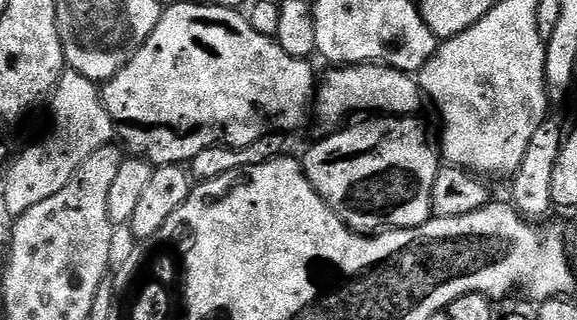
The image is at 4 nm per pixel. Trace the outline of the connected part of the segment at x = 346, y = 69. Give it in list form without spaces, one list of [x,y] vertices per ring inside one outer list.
[[[356,63],[353,65],[338,65],[326,75],[326,80],[321,80],[320,86],[316,91],[316,98],[312,104],[313,114],[318,114],[318,119],[326,129],[338,129],[347,122],[349,115],[358,115],[361,111],[366,113],[377,113],[382,117],[414,117],[419,113],[424,100],[422,84],[409,71],[398,71],[395,67],[384,63]]]

